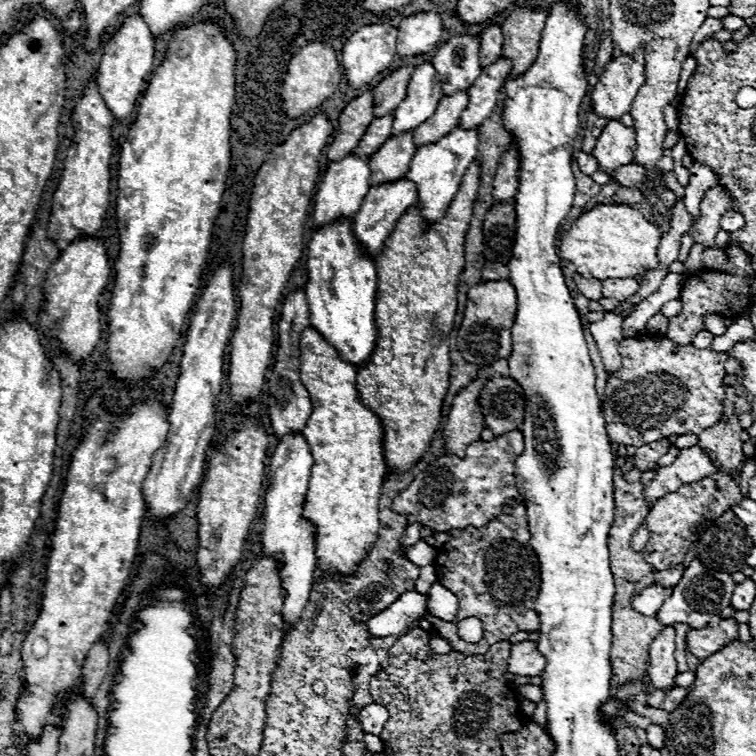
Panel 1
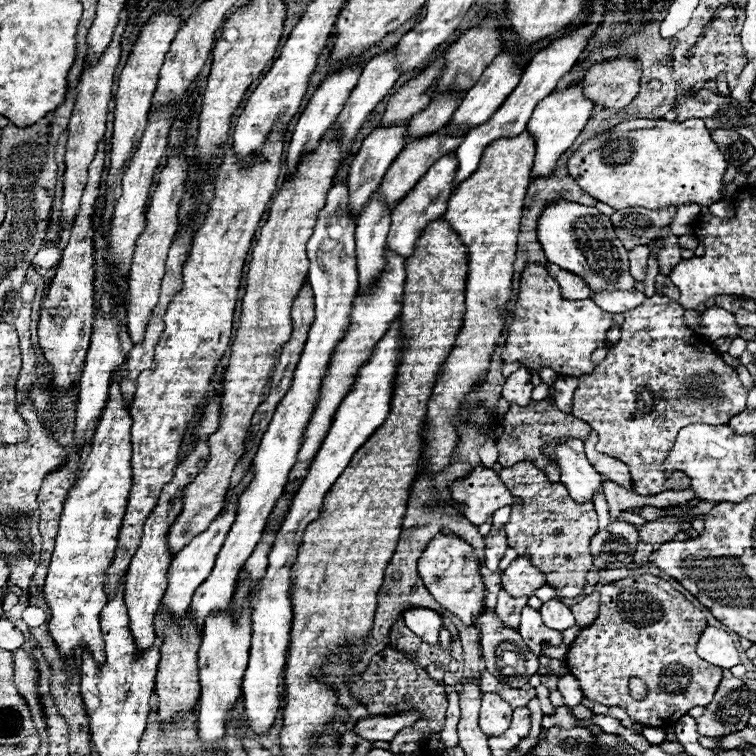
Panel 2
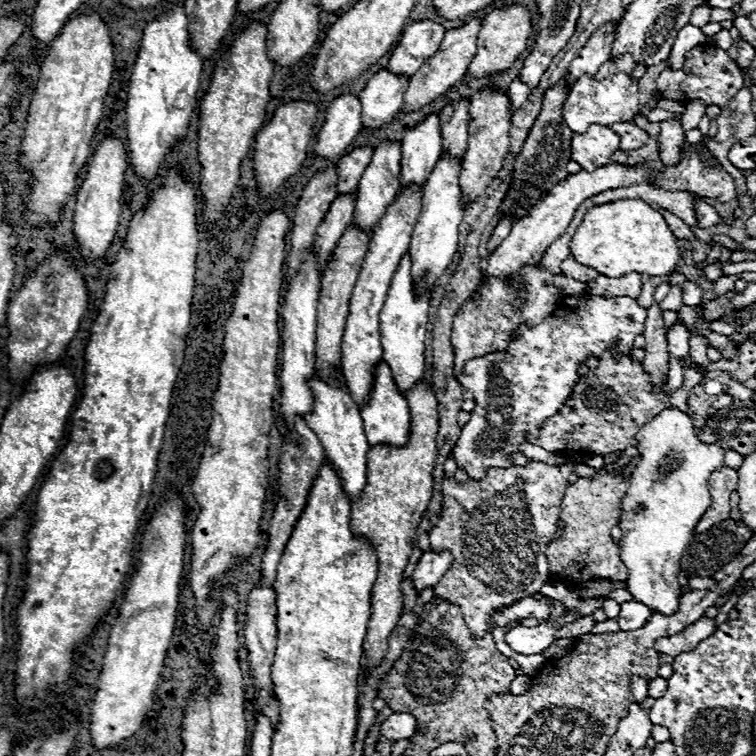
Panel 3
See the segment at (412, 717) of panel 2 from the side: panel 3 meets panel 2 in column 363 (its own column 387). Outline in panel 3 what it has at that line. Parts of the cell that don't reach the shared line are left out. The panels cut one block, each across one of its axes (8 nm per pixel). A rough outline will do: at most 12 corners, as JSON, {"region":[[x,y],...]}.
{"region":[[394,712],[382,722],[382,736],[396,742],[416,732],[416,716]]}

